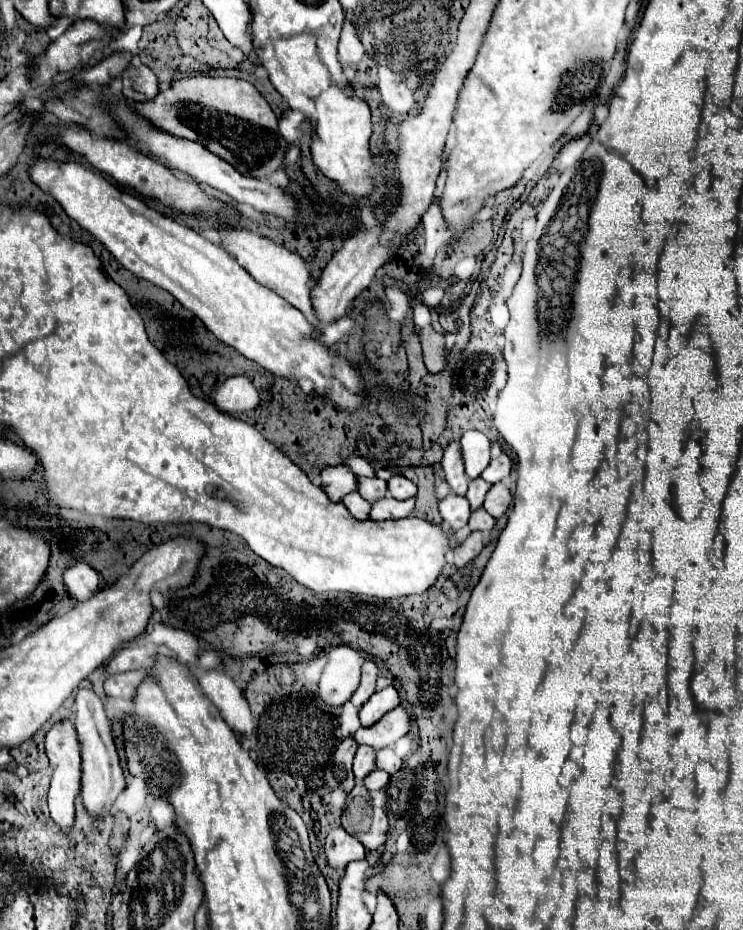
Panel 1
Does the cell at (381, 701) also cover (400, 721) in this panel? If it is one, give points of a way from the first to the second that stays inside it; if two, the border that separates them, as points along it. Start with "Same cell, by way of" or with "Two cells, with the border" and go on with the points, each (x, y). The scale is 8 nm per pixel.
Two cells, with the border (362, 727), (376, 724), (376, 722), (379, 722), (384, 717), (384, 714), (403, 704)

